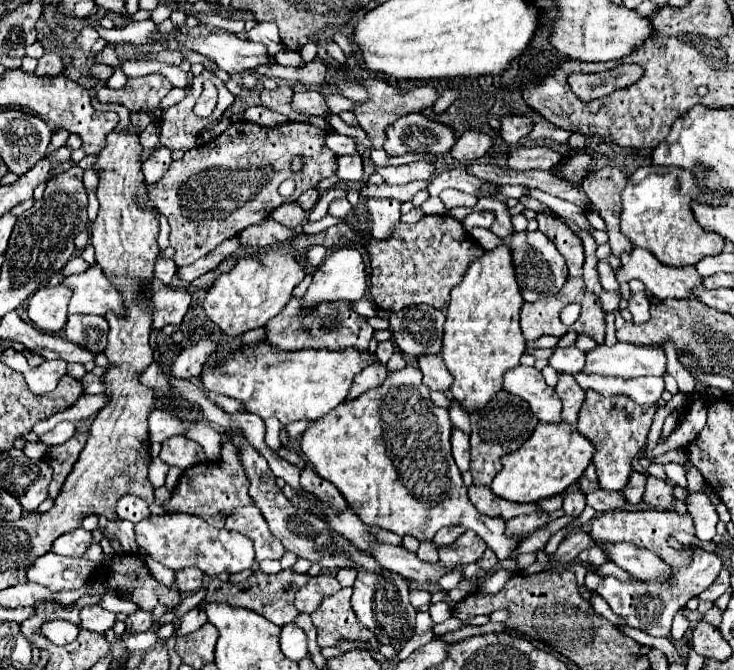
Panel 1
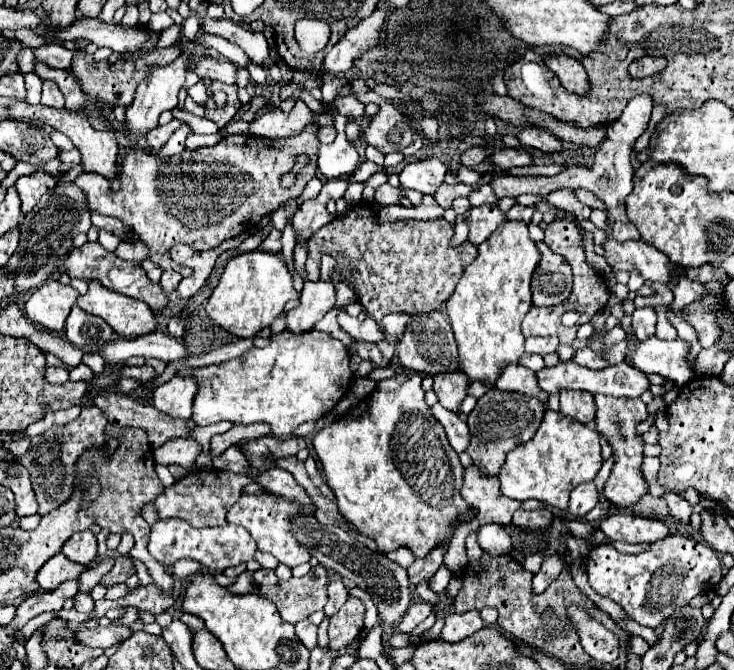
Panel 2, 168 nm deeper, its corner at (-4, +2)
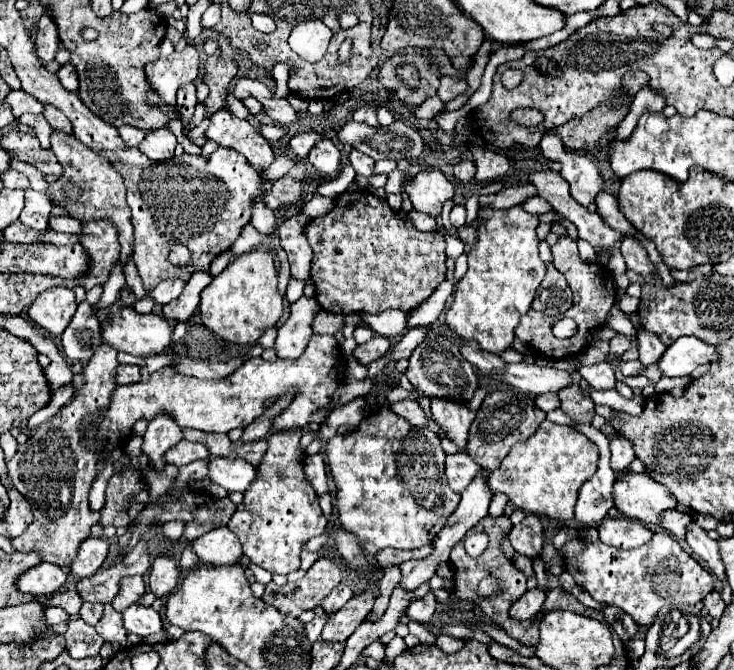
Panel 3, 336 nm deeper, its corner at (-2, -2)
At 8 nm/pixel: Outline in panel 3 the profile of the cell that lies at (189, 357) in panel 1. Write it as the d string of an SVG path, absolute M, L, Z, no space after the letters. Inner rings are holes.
M156 415L144 435L142 451L150 457L154 469L162 469L166 465L164 451L182 441L182 429L170 419L170 415Z

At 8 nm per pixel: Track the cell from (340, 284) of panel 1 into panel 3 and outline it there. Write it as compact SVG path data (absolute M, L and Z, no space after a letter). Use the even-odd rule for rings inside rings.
M300 297L290 305L290 317L278 329L276 337L276 353L282 359L296 359L306 349L312 339L312 321L320 311L318 301L314 297Z

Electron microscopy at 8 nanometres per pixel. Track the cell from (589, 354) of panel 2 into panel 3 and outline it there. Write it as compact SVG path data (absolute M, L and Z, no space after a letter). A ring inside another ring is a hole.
M596 363L596 365L586 365L580 369L580 375L594 385L594 389L612 389L616 385L614 369L608 363Z

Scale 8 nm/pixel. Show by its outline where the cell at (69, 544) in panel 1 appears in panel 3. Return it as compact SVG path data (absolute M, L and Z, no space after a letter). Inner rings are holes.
M104 537L82 541L82 547L78 547L78 555L74 557L74 563L70 565L70 573L78 577L94 575L104 563L106 553L108 553L108 541Z

